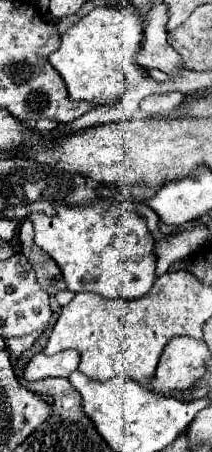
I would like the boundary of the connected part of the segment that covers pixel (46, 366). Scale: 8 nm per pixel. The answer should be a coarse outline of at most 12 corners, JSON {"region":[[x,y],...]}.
{"region":[[79,353],[35,355],[25,367],[27,381],[69,377]]}

